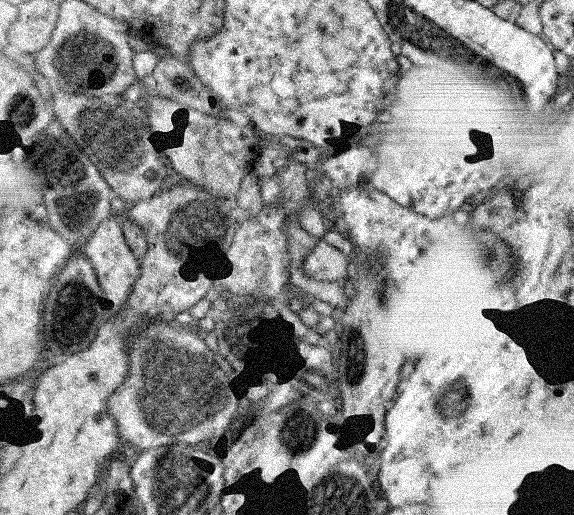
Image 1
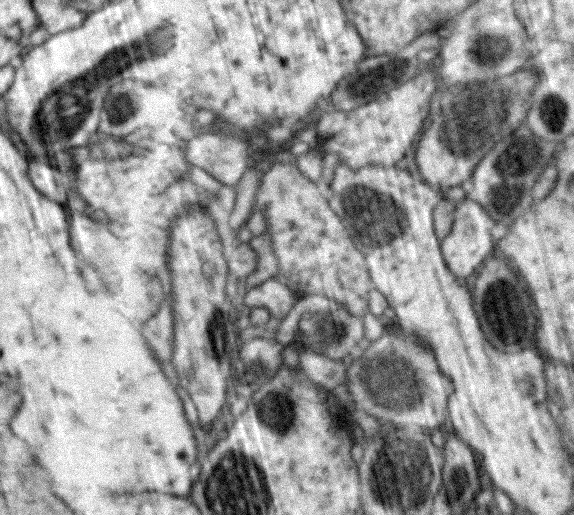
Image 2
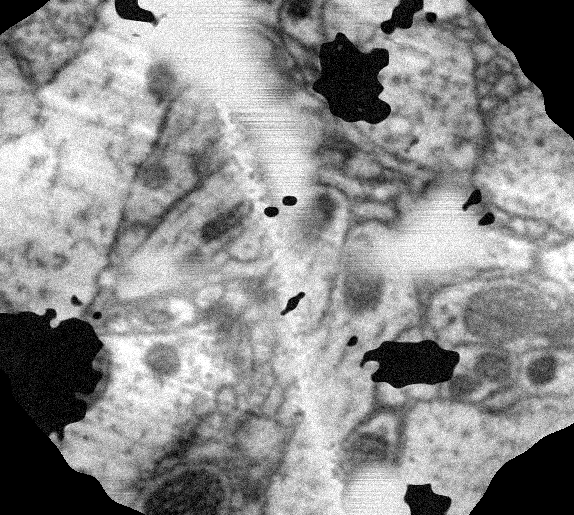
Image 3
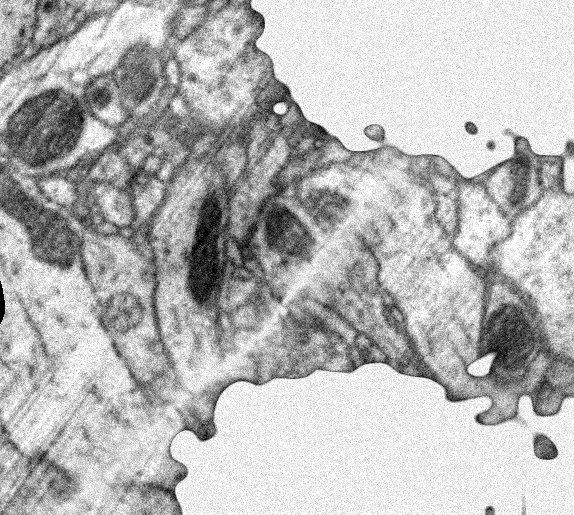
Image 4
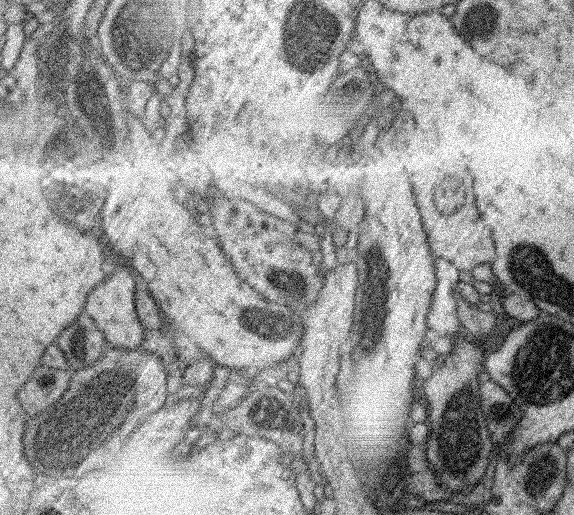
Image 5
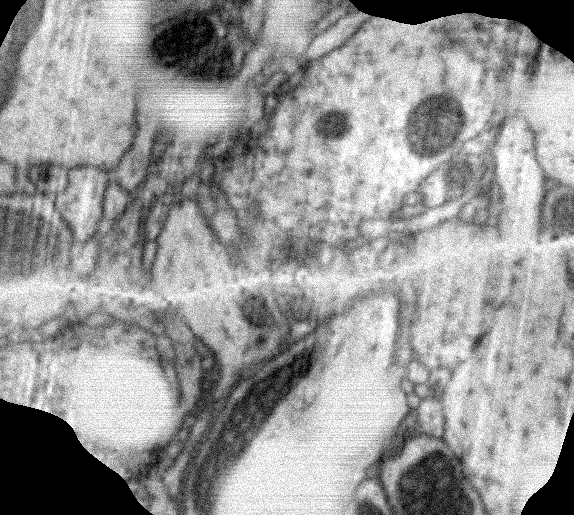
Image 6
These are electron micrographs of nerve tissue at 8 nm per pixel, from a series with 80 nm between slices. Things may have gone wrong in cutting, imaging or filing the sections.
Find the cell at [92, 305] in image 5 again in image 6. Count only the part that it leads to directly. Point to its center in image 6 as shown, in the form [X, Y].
[81, 205]

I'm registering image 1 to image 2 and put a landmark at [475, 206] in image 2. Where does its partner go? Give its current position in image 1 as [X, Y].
[100, 217]

